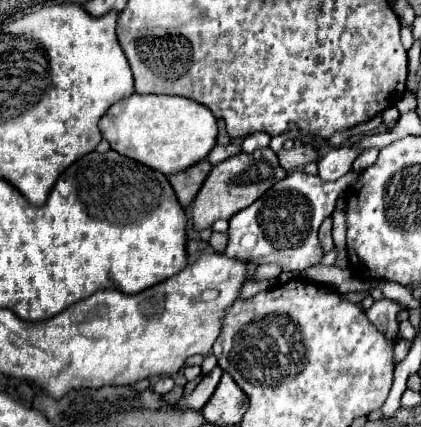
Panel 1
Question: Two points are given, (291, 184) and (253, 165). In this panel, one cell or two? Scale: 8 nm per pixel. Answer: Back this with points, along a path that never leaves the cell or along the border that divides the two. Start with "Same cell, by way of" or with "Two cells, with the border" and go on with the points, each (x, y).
Two cells, with the border (229, 220), (236, 213), (243, 211), (252, 203), (255, 203), (261, 196), (264, 196), (264, 193), (267, 193), (278, 181), (286, 177), (287, 172)

